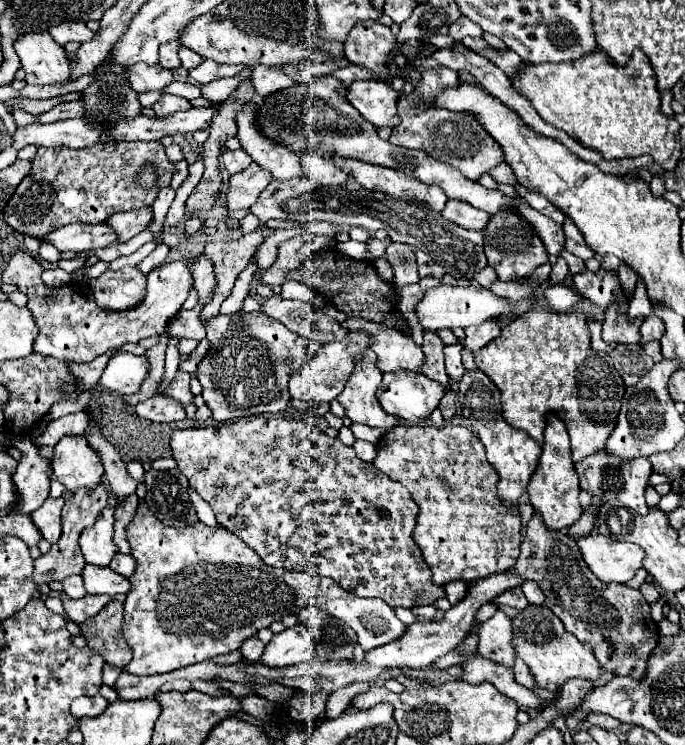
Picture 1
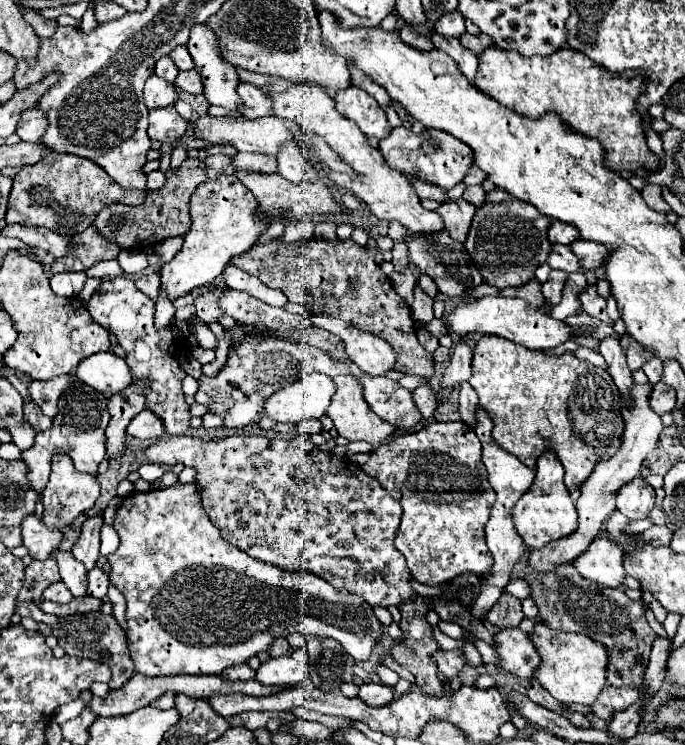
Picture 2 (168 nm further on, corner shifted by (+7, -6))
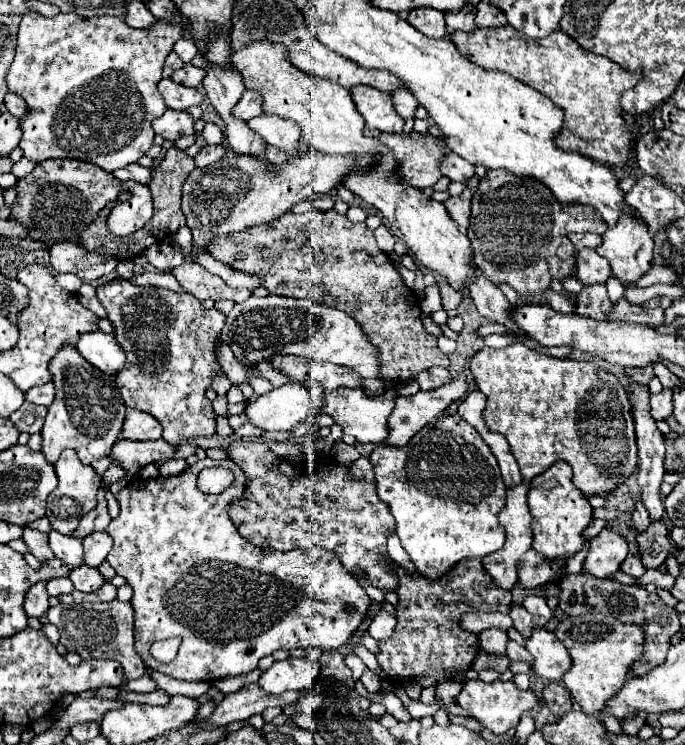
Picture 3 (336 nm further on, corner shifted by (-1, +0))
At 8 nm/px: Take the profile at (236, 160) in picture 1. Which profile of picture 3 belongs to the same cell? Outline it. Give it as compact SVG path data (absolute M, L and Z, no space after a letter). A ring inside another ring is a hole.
M206 144L204 148L200 148L200 152L194 156L194 162L198 168L204 168L208 164L214 164L216 160L220 160L224 156L224 146L210 146Z

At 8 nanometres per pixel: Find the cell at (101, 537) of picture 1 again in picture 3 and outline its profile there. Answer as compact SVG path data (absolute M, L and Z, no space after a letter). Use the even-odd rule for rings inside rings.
M92 532L82 540L84 546L84 564L86 566L100 566L100 562L106 560L108 552L112 550L112 540L106 532Z

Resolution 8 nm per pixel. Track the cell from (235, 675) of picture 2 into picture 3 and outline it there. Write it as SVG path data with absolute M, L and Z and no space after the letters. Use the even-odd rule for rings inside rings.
M256 668L252 674L246 674L246 676L230 676L230 678L226 678L226 680L218 680L218 682L214 682L214 686L218 686L224 694L230 694L230 692L236 692L242 684L258 682L260 674L262 674L262 670Z

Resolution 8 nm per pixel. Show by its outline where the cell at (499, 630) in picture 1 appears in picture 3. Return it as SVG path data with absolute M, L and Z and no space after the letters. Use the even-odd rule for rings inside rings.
M536 628L526 640L526 650L534 656L532 670L552 682L558 682L572 666L572 658L564 644L546 628Z

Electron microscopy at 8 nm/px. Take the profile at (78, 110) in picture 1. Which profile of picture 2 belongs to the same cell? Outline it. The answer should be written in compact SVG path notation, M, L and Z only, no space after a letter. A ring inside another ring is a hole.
M38 108L36 110L26 110L20 116L16 134L20 136L20 140L38 142L44 136L46 126L48 126L48 118L46 118L46 114L42 110L38 110Z

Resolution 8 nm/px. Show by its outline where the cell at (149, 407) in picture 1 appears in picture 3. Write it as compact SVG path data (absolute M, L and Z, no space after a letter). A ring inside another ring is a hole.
M130 408L120 436L126 440L154 440L162 436L162 426L154 420L154 416Z

